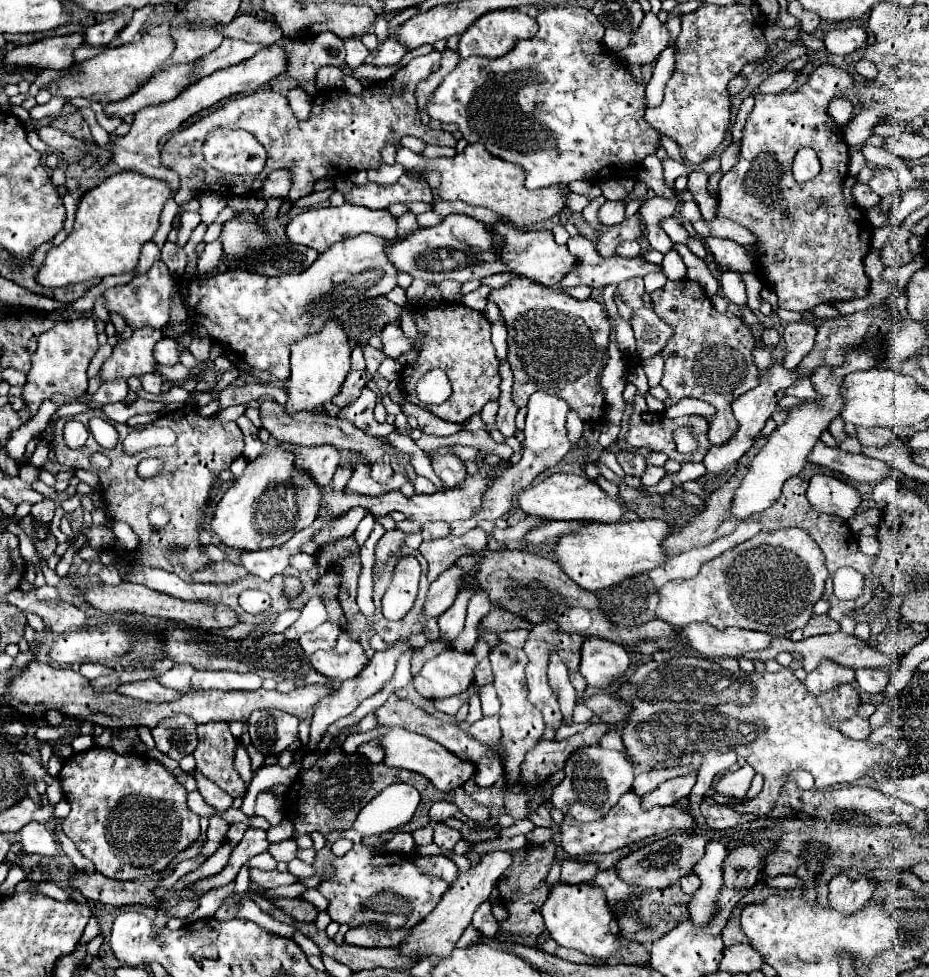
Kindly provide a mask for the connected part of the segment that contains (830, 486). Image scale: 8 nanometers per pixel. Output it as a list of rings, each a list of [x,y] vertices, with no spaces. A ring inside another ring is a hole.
[[[822,473],[810,479],[806,497],[816,511],[838,515],[845,521],[854,516],[860,505],[860,493],[852,485]]]

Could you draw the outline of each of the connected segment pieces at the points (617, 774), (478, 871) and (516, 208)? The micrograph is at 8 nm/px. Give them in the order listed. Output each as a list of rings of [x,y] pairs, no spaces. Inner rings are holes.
[[[584,745],[584,749],[576,749],[574,753],[570,753],[570,757],[568,757],[568,761],[564,765],[564,773],[566,773],[566,777],[552,791],[550,801],[552,801],[552,805],[556,809],[560,809],[562,813],[570,813],[578,821],[596,821],[596,819],[604,817],[606,811],[620,799],[620,795],[632,789],[632,781],[634,781],[634,767],[628,763],[624,753],[604,749],[602,745]]]
[[[490,851],[482,857],[478,867],[474,867],[466,873],[458,873],[456,883],[444,893],[444,897],[440,899],[436,909],[412,929],[410,937],[400,945],[400,949],[414,957],[432,957],[432,955],[448,957],[452,953],[452,949],[456,947],[456,941],[460,939],[464,929],[470,925],[474,911],[484,901],[490,899],[490,893],[492,893],[498,877],[510,867],[510,863],[512,863],[512,857],[508,851]]]
[[[480,143],[468,145],[462,153],[458,153],[452,159],[430,159],[430,157],[424,157],[420,153],[412,153],[410,149],[400,147],[396,151],[396,163],[402,165],[404,171],[416,173],[422,179],[428,179],[430,173],[438,171],[440,185],[438,189],[434,189],[434,193],[440,199],[460,199],[468,205],[490,209],[502,215],[504,219],[508,219],[512,225],[524,227],[524,229],[532,229],[538,223],[544,223],[556,213],[560,213],[564,207],[562,193],[564,189],[568,189],[566,185],[552,185],[548,189],[528,191],[524,187],[524,171],[518,165],[492,157]]]

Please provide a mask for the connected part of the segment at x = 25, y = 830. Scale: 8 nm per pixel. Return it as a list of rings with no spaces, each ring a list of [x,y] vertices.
[[[30,821],[20,829],[20,845],[24,847],[24,853],[30,855],[36,853],[44,857],[56,857],[60,853],[56,833],[38,821]]]

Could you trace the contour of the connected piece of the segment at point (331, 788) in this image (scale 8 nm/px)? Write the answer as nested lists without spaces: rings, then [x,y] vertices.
[[[336,741],[330,743],[328,753],[324,757],[320,757],[312,769],[308,769],[306,773],[300,773],[298,779],[290,785],[290,789],[284,793],[282,811],[296,827],[294,837],[296,835],[308,835],[312,831],[320,831],[322,835],[326,835],[330,831],[348,831],[354,825],[360,809],[374,795],[378,795],[382,789],[386,789],[392,783],[408,783],[408,785],[416,787],[422,795],[422,801],[420,801],[412,821],[402,827],[408,833],[428,825],[428,809],[436,801],[456,803],[468,819],[472,819],[480,825],[484,821],[488,821],[488,817],[490,817],[490,809],[486,805],[480,805],[478,801],[474,801],[462,787],[458,787],[454,791],[448,791],[448,793],[442,793],[432,785],[432,781],[428,781],[420,773],[412,773],[412,771],[406,771],[406,769],[392,769],[392,767],[386,767],[384,763],[378,763],[378,765],[366,763],[364,757],[358,755],[358,753],[346,755]]]

